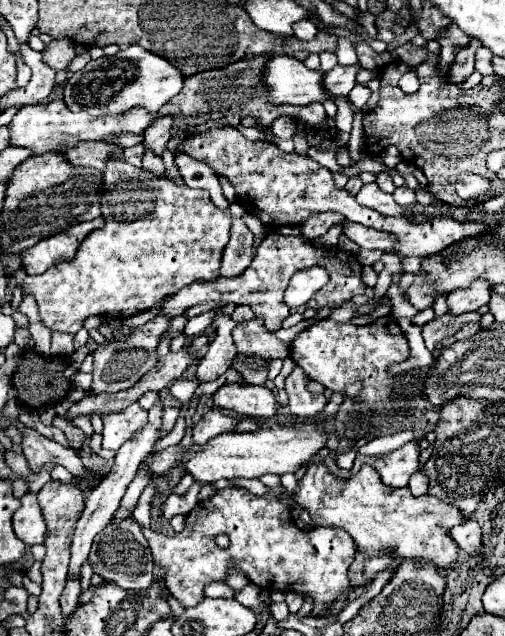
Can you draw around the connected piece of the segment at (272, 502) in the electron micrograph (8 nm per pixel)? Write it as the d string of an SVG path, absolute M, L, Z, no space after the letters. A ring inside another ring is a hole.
M284 486L270 488L262 496L254 496L244 488L224 488L224 490L218 490L212 498L196 504L196 508L186 516L186 526L180 534L164 536L164 534L156 534L150 528L142 528L142 532L148 540L154 562L166 568L166 588L184 608L200 604L200 600L204 600L204 586L210 582L224 580L228 568L236 566L262 590L310 594L314 598L312 616L336 614L340 608L344 608L344 600L352 590L348 582L348 568L354 562L356 544L352 536L342 528L316 526L308 532L300 530L290 514L292 510L290 506L292 506L292 494ZM218 534L226 534L230 538L230 546L226 550L216 546L214 538Z

